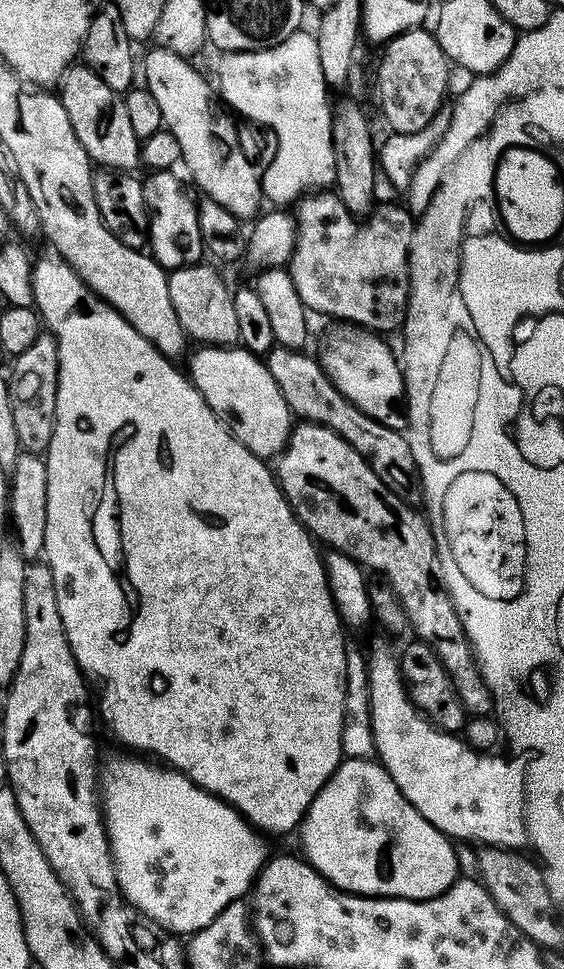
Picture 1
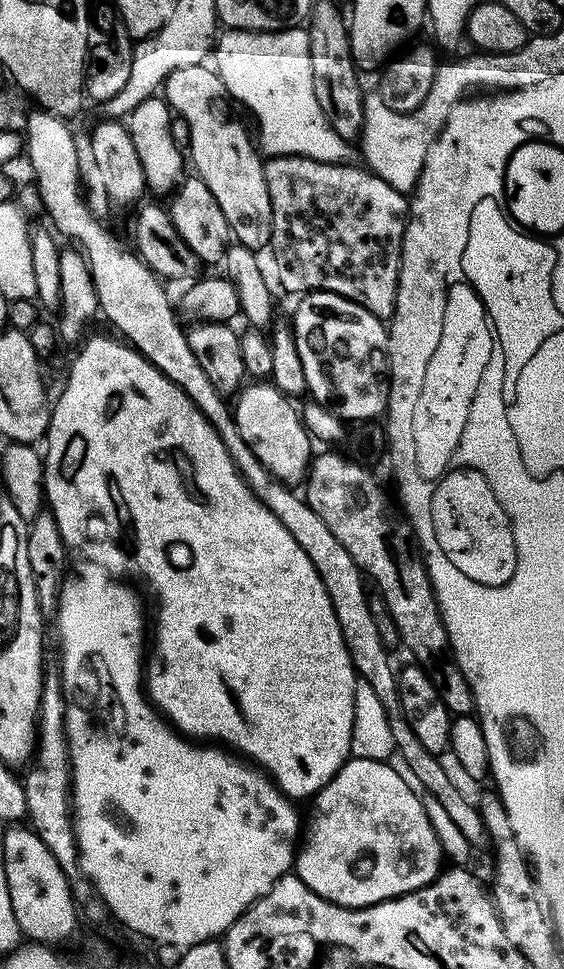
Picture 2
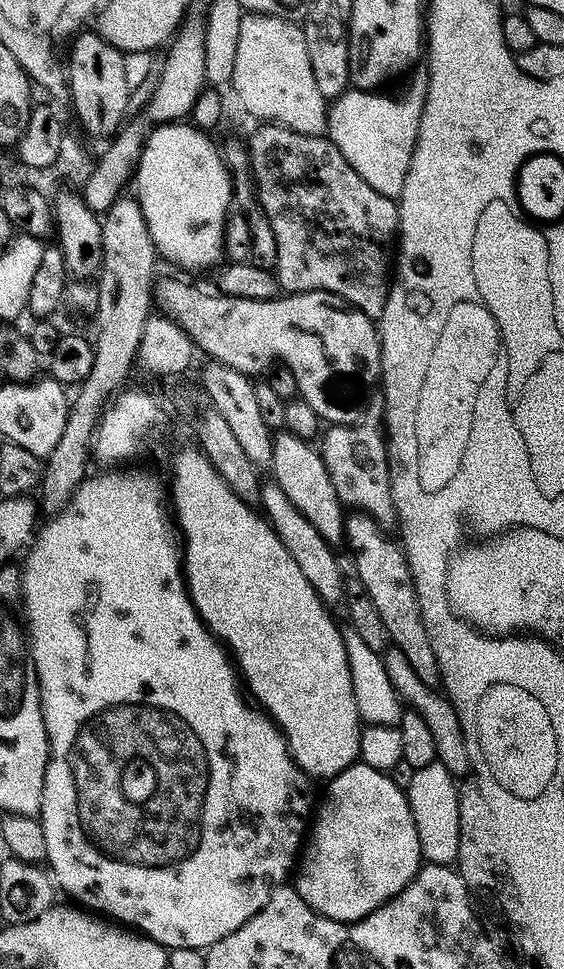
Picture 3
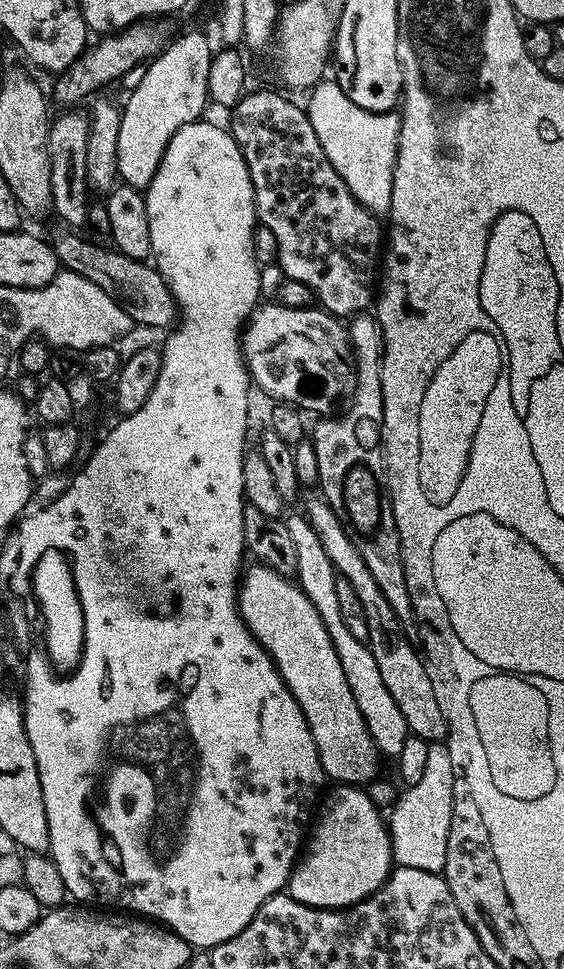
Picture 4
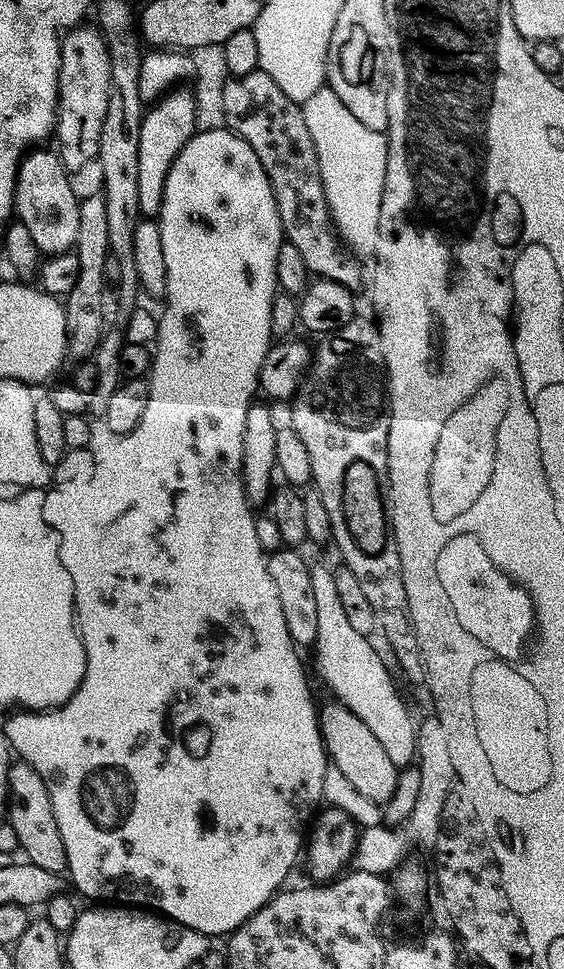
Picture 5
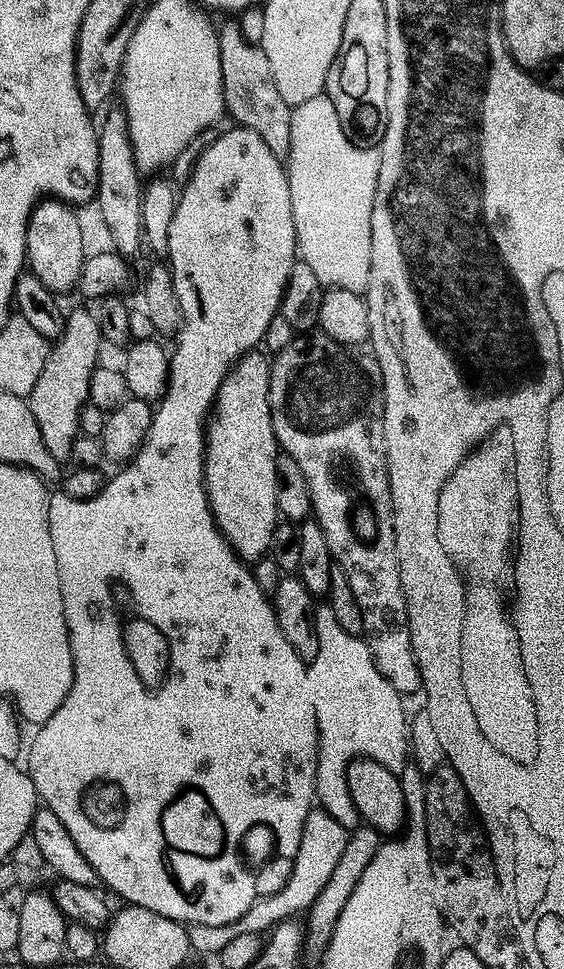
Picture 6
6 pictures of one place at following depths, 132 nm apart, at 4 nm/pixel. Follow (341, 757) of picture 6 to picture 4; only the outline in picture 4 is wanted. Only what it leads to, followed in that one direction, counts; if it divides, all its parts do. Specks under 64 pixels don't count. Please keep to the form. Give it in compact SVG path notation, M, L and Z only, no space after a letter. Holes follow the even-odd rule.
M297 512L289 517L287 515L284 521L297 551L297 583L310 598L310 602L314 603L314 608L318 610L318 614L321 615L322 622L327 628L327 633L330 634L330 640L334 642L335 649L338 650L338 658L342 662L347 681L350 682L351 692L354 694L355 701L358 702L358 708L371 732L371 738L376 744L377 751L385 757L399 757L402 745L410 735L406 720L402 715L402 710L399 710L395 705L389 690L383 685L380 671L375 665L374 656L370 654L367 643L350 633L346 622L342 619L342 614L339 613L336 582L338 573L330 562L330 558L326 557L326 550L322 549L322 542L319 541L318 534L315 534L314 528L310 526L303 513Z

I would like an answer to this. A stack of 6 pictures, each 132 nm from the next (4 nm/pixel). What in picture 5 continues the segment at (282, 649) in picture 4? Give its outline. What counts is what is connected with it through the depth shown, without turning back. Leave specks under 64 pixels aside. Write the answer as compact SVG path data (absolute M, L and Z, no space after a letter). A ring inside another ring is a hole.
M331 702L319 709L320 734L324 738L324 747L328 753L331 767L344 775L344 780L356 792L361 792L376 806L383 806L390 794L394 794L397 767L390 762L390 757L382 750L382 742L370 734L366 724L347 706L339 702Z

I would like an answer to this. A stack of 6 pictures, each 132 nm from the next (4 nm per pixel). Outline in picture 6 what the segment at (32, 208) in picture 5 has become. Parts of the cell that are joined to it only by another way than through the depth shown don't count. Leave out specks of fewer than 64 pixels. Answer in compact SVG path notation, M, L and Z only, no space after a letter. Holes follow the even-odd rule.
M44 198L33 207L26 234L26 264L30 271L55 294L68 292L80 282L80 271L86 259L84 232L76 216L60 198Z

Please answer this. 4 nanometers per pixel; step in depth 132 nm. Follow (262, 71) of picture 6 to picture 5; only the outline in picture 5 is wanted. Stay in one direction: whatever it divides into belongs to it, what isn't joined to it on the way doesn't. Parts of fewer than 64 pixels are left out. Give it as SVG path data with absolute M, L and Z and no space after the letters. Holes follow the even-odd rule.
M259 70L236 78L234 90L234 102L240 108L236 118L244 122L242 126L252 126L244 128L240 137L252 147L254 154L258 154L262 170L266 170L285 241L293 244L298 254L302 254L302 262L306 262L313 277L333 280L353 290L359 289L363 280L365 283L366 268L360 265L363 263L340 239L332 222L320 177L318 154L314 150L310 130L306 130L303 107L286 98L286 94L278 90L274 78Z

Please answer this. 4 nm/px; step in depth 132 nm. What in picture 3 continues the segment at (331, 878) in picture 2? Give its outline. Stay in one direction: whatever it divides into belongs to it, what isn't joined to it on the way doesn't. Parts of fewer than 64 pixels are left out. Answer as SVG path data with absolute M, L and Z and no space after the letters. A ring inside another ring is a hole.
M357 762L327 781L324 801L315 809L294 872L297 894L318 915L345 922L360 920L397 896L420 871L418 826L414 826L407 791L392 778Z

